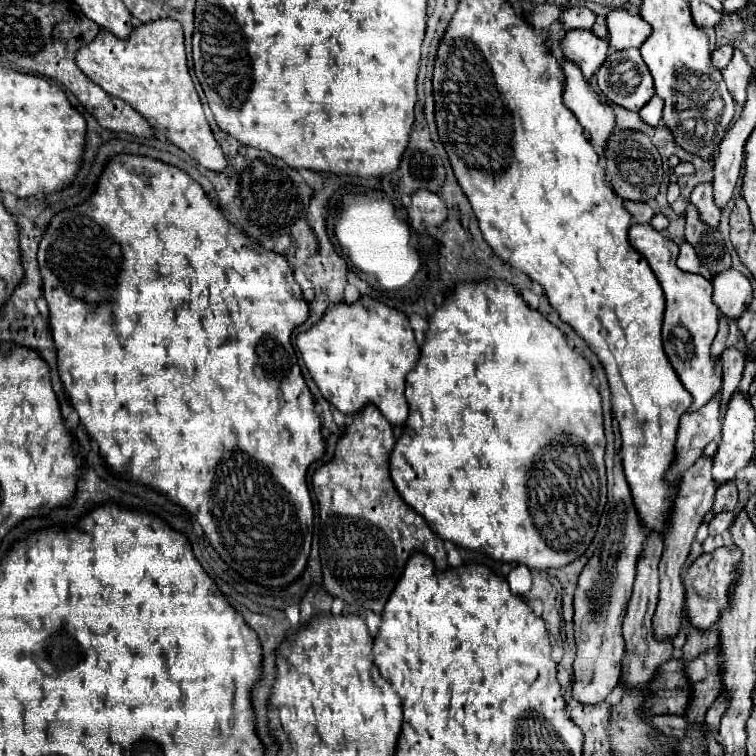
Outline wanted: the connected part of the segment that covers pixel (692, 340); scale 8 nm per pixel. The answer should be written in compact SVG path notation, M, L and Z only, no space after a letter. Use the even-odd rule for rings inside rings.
M633 224L629 228L629 242L631 246L649 260L653 274L657 276L663 292L665 292L665 320L663 320L663 350L677 372L685 390L693 396L693 404L687 412L695 412L697 408L705 406L719 390L721 384L721 364L715 362L709 354L711 342L717 334L717 316L719 310L711 300L713 288L711 282L699 274L687 274L675 266L679 246L661 236L661 232L653 230L649 224Z

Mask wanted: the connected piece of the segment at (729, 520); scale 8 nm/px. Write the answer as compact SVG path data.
M721 512L721 514L717 514L717 516L711 518L711 522L709 522L709 534L711 536L723 534L731 524L733 524L733 512Z

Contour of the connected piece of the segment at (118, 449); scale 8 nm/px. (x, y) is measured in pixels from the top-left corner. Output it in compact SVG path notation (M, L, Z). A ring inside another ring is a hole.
M115 154L105 164L91 198L51 218L39 242L37 260L43 278L43 296L49 304L49 328L57 348L61 382L83 426L97 440L107 464L135 482L165 492L175 504L197 514L197 522L219 556L243 578L267 588L281 588L297 580L305 570L313 532L313 504L305 472L311 462L323 456L325 446L313 396L291 346L291 330L307 318L309 304L287 260L273 250L265 250L257 240L251 240L243 230L231 224L207 198L201 184L187 172L161 160L135 154Z

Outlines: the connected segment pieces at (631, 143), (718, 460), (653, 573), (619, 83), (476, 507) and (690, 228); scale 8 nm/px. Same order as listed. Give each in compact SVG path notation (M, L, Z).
M615 128L603 152L603 158L605 158L605 170L611 180L611 186L623 200L631 200L631 202L653 202L655 200L659 192L663 168L661 168L661 156L657 148L651 144L651 140L645 134Z
M739 392L733 394L727 412L723 416L723 430L721 430L721 444L713 456L713 480L715 484L725 484L725 482L733 482L737 470L741 470L743 466L749 464L749 460L755 454L755 410L751 406L749 400L745 400Z
M649 530L645 546L643 546L643 554L641 554L639 564L637 564L633 596L631 596L631 602L629 602L629 608L627 608L627 616L623 620L623 640L625 640L625 650L627 650L627 662L629 662L629 672L627 672L625 680L631 686L647 686L649 680L655 676L657 666L661 666L665 660L669 660L671 652L673 652L671 642L657 642L653 638L653 628L651 628L651 618L653 618L657 598L659 598L657 566L659 566L659 560L661 560L661 552L663 552L661 532Z
M629 48L629 50L621 50L621 52L613 52L607 56L607 60L601 64L597 76L597 84L601 88L601 92L607 96L607 100L611 100L613 104L631 110L631 112L639 112L641 120L649 126L659 126L661 124L661 110L663 110L663 100L659 100L653 90L653 80L649 74L649 68L645 66L641 54L637 48Z
M483 280L483 282L455 284L455 290L433 312L433 316L429 316L427 322L429 322L429 328L425 330L425 340L421 344L419 362L405 378L405 398L409 404L409 418L407 418L407 422L401 430L401 436L397 438L395 448L391 450L391 456L389 456L391 480L397 488L397 492L401 494L401 498L409 506L415 508L415 512L419 512L427 520L427 524L431 524L431 530L437 532L441 538L445 538L453 544L459 544L463 548L469 548L469 550L485 552L495 560L519 562L519 564L523 562L529 568L547 570L547 568L565 566L565 564L573 562L575 558L583 556L587 546L591 544L591 540L595 536L597 522L599 522L603 506L605 506L605 488L599 488L599 478L597 478L597 486L587 486L587 494L585 492L581 494L581 488L585 490L585 486L565 486L565 490L563 490L561 482L557 482L557 488L553 486L553 496L547 496L545 500L529 500L529 496L527 496L527 470L533 466L537 456L547 452L547 448L551 446L551 440L559 438L559 440L573 440L577 444L583 444L591 452L597 472L605 474L605 464L603 464L605 436L603 436L601 396L591 382L591 366L585 362L585 358L581 354L575 354L569 348L563 332L557 326L553 326L539 310L529 308L525 304L525 300L521 298L521 294L517 292L517 288L507 284L505 280Z
M689 204L685 214L685 240L697 250L697 256L701 264L707 266L711 276L717 276L723 270L731 268L731 256L723 244L723 236L719 230L707 228L695 210L693 204Z

